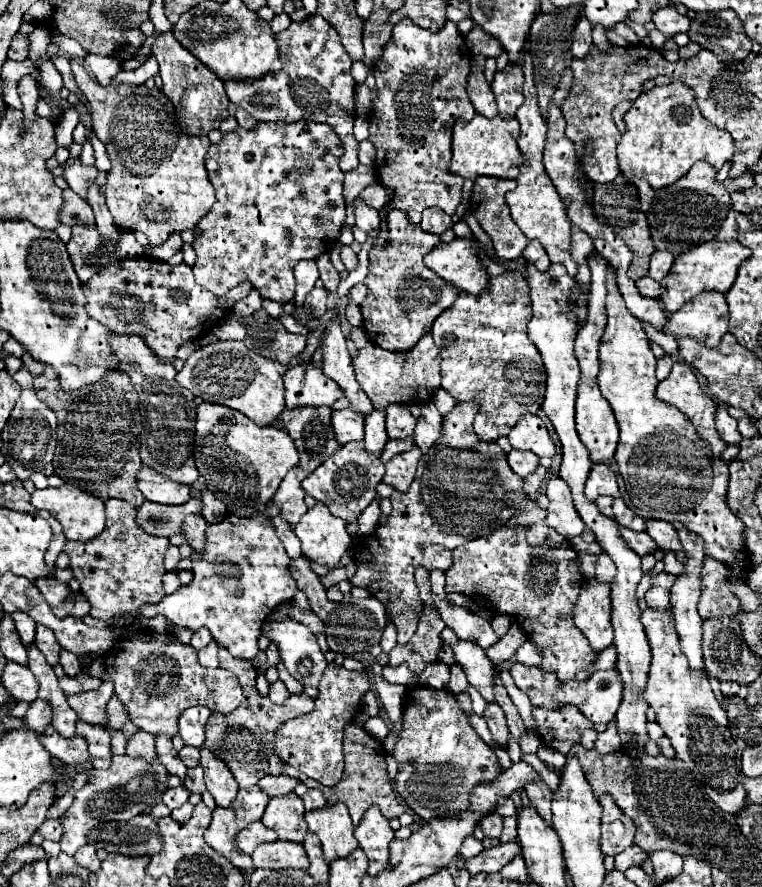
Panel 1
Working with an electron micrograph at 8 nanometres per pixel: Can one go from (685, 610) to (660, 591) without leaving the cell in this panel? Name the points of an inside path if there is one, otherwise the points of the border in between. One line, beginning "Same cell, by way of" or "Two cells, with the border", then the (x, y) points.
Two cells, with the border (671, 610), (670, 591), (672, 585), (674, 585), (674, 583), (676, 582), (677, 576)

